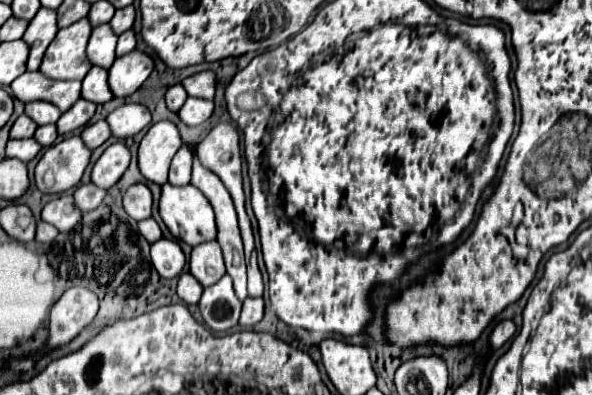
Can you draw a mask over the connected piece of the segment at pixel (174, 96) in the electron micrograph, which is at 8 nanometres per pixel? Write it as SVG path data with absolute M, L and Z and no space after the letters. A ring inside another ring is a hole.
M173 84L173 86L167 90L167 94L165 94L167 108L169 108L171 112L177 112L177 110L183 106L185 98L187 98L187 92L185 92L185 88L183 88L181 84Z

